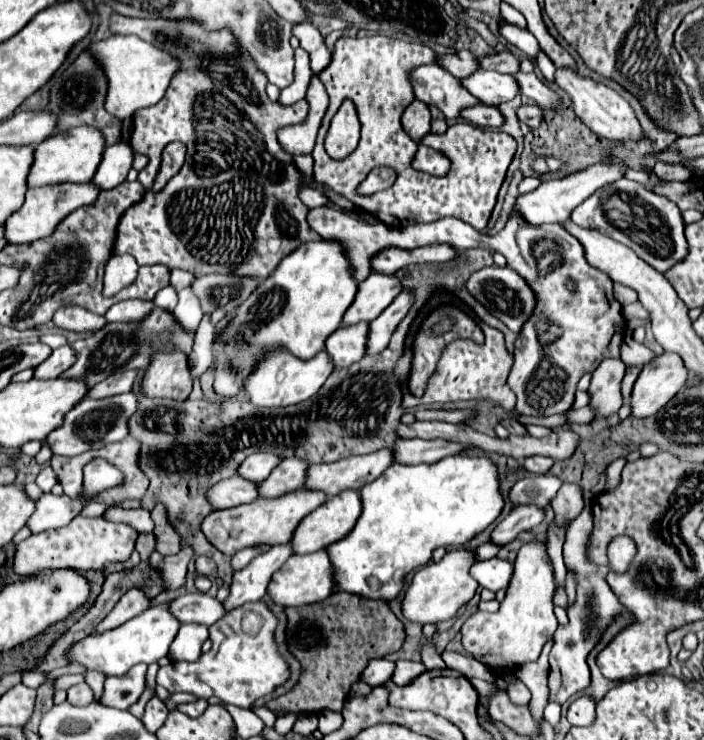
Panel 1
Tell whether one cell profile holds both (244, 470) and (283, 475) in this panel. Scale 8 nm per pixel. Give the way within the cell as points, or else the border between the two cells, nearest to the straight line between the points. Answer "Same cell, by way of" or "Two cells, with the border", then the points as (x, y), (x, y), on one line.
Two cells, with the border (258, 482), (267, 479), (272, 470), (279, 466), (280, 462), (283, 462), (285, 455)

